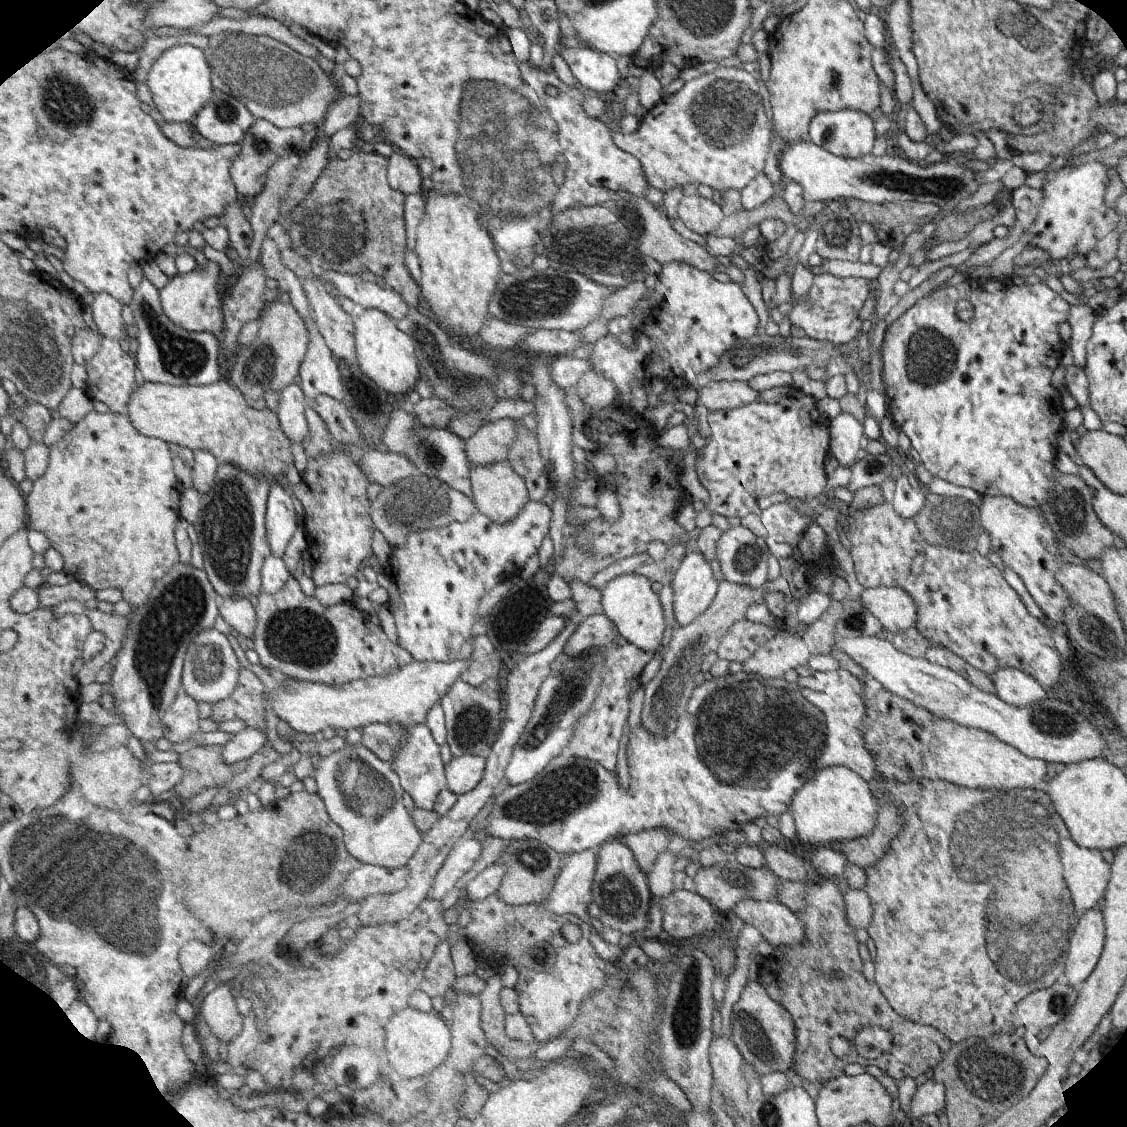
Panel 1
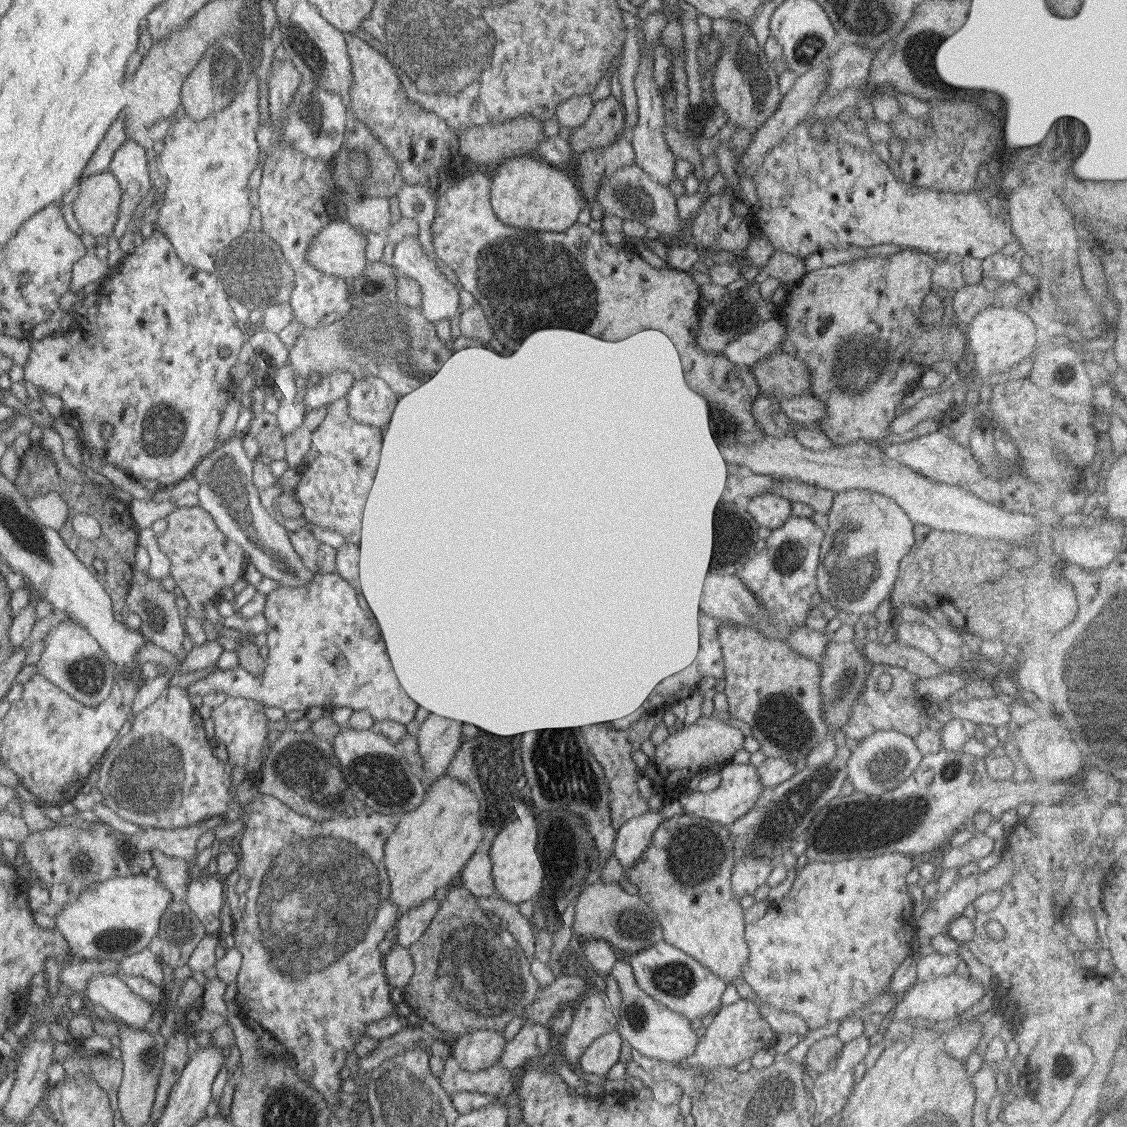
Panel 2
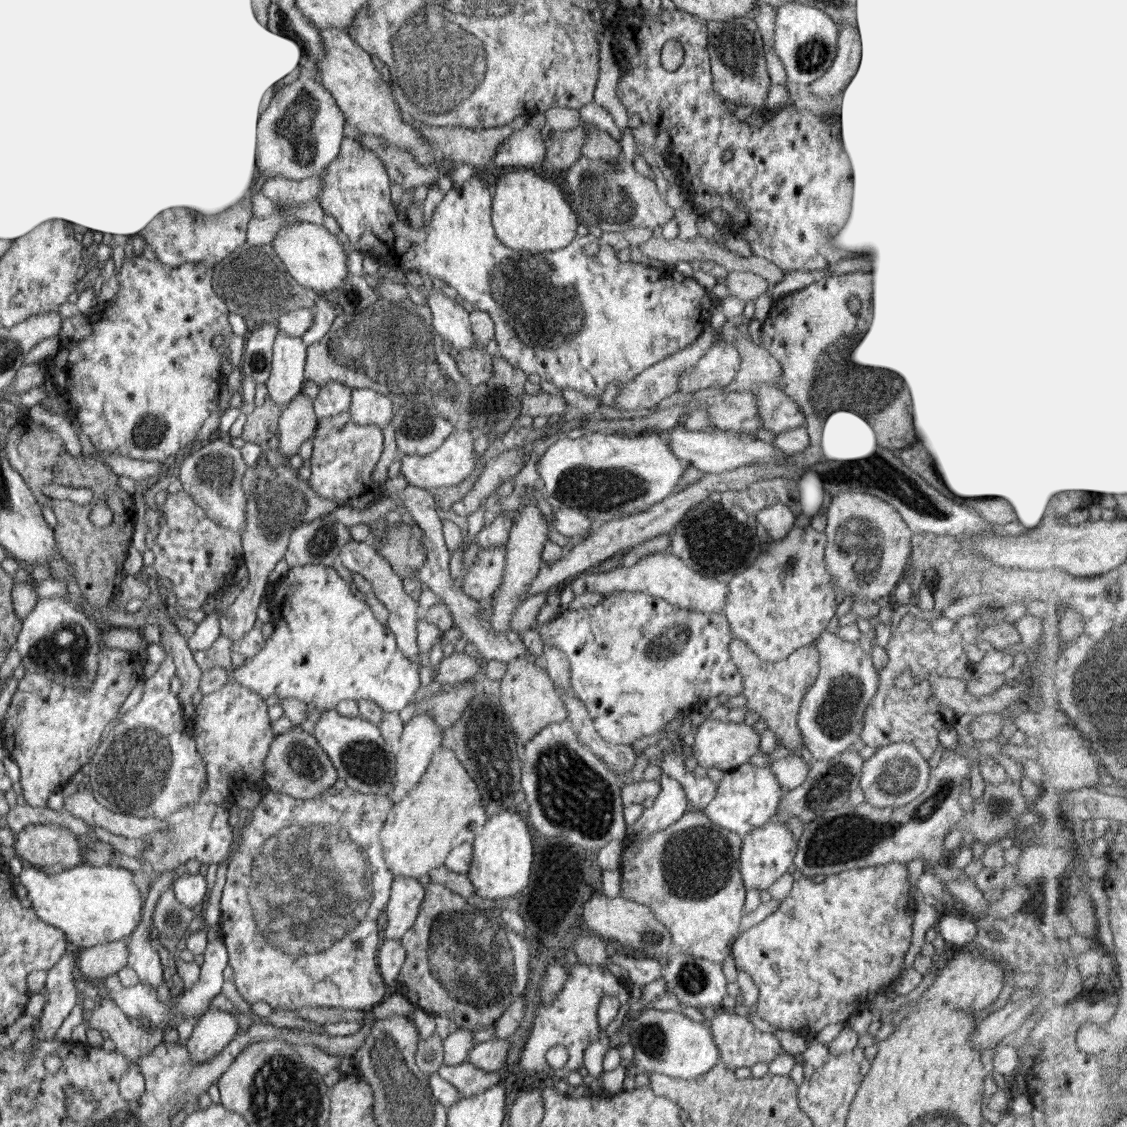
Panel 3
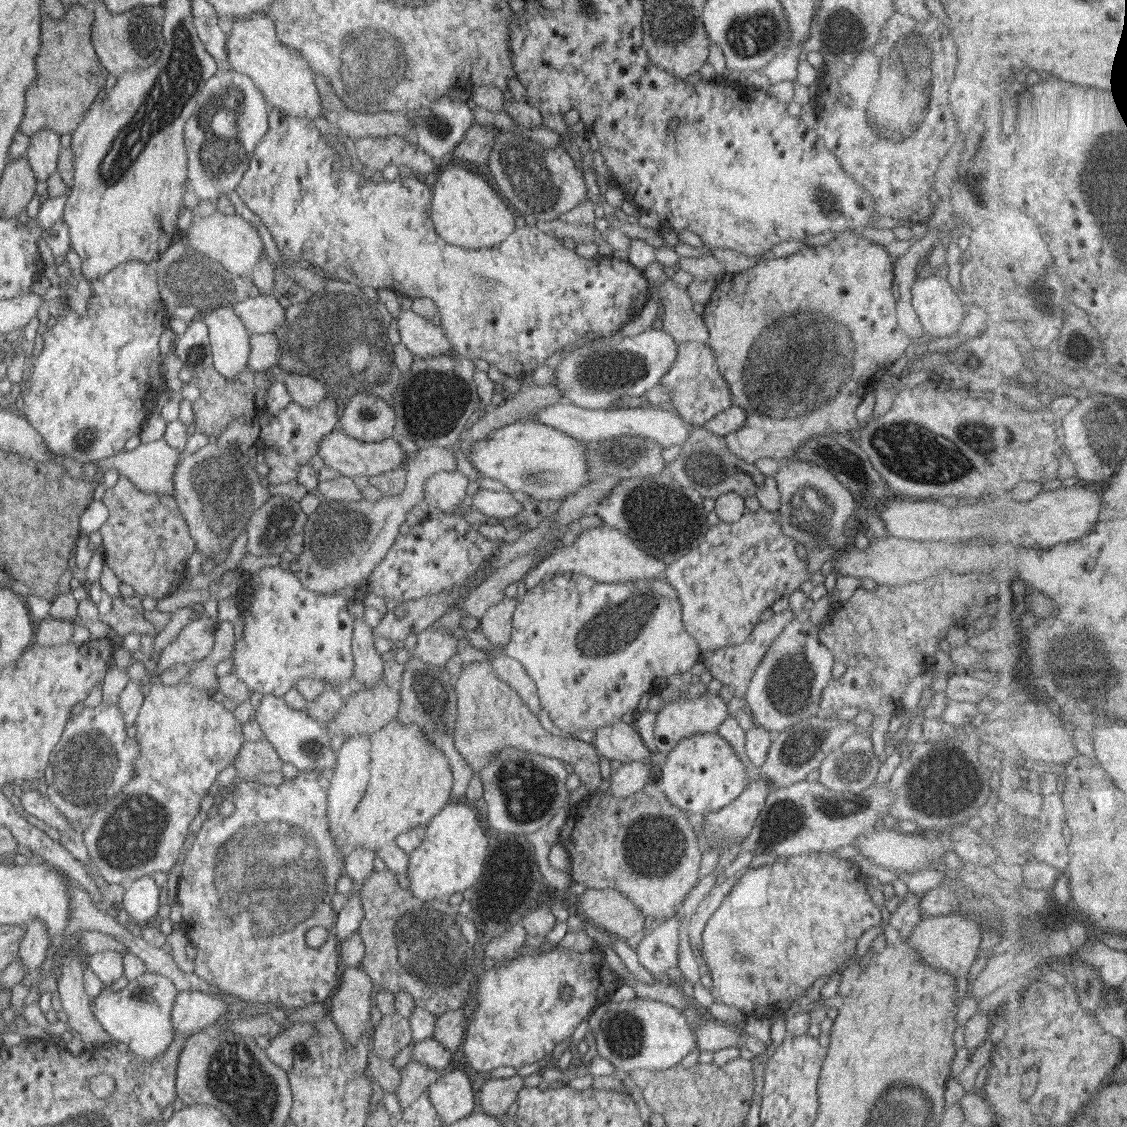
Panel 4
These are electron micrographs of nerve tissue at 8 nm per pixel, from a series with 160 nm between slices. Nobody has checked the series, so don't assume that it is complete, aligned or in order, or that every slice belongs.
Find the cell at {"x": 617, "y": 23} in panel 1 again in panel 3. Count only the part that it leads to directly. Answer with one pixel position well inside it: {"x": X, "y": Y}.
{"x": 94, "y": 905}

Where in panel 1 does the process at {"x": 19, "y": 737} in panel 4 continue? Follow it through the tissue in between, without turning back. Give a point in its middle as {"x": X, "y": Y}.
{"x": 822, "y": 60}

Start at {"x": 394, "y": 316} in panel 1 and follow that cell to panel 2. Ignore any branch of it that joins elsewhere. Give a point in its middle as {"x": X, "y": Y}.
{"x": 477, "y": 875}

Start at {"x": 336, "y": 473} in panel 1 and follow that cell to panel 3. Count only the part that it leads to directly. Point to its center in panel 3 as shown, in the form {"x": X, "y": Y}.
{"x": 723, "y": 746}

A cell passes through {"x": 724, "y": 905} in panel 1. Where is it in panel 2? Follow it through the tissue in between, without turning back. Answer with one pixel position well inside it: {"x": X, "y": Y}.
{"x": 630, "y": 194}

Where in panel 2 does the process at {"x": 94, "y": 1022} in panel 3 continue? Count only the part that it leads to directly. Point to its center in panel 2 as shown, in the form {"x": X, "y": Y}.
{"x": 144, "y": 1056}

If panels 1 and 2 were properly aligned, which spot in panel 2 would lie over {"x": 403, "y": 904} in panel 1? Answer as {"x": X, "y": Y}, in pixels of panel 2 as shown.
{"x": 911, "y": 457}

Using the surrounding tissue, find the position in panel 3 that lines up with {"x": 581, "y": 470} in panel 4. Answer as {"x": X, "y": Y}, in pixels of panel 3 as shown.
{"x": 631, "y": 484}

